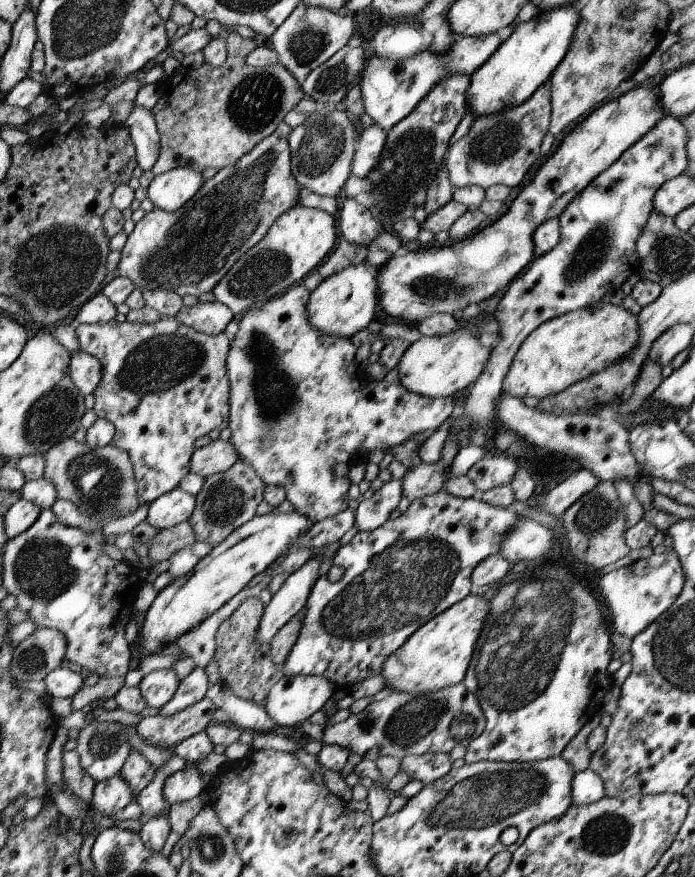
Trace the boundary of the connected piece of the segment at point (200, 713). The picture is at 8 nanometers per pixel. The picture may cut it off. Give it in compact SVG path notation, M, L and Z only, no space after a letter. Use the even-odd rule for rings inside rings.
M205 696L173 716L143 717L136 725L135 734L145 744L171 751L183 739L204 731L213 722L214 709L214 704Z

